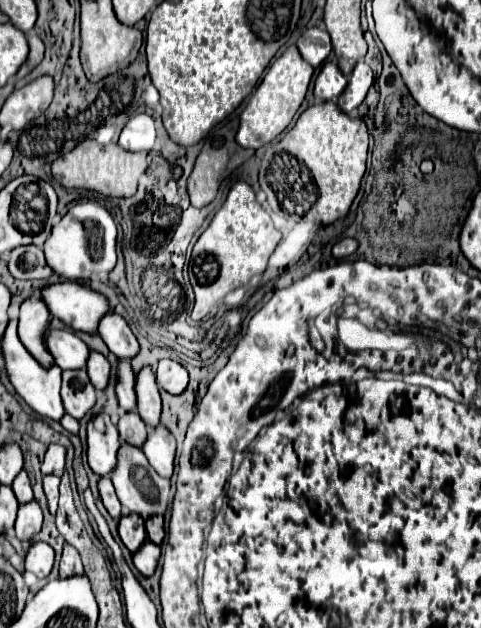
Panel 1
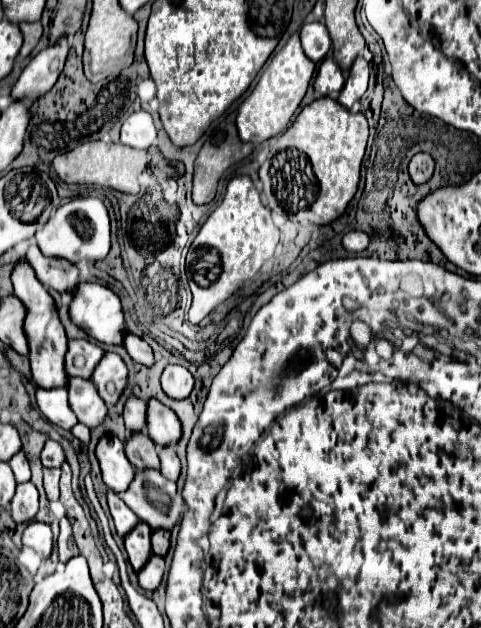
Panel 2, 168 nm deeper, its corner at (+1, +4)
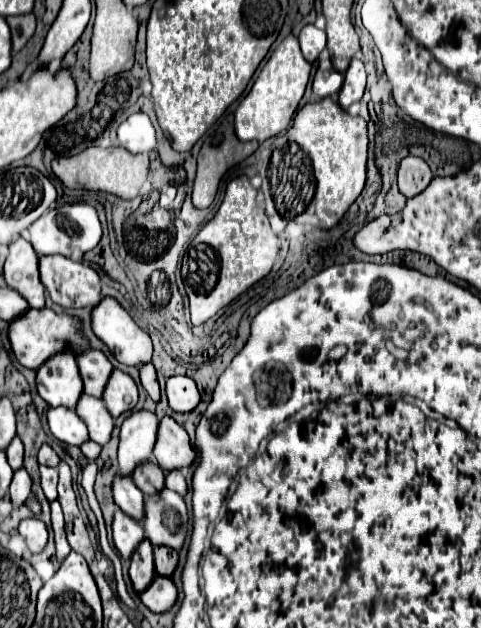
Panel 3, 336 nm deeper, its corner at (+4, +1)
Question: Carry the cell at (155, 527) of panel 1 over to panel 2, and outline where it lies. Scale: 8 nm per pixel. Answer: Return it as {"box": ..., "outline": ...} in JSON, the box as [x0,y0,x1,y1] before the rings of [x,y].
{"box":[151,530,171,556],"outline":[[[155,530],[151,534],[151,544],[153,544],[153,554],[165,556],[171,546],[171,534],[167,530]]]}

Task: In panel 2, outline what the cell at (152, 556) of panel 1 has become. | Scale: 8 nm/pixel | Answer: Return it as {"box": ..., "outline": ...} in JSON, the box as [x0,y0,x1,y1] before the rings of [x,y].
{"box":[139,556,165,590],"outline":[[[151,556],[149,562],[145,564],[145,568],[139,572],[139,586],[143,590],[157,590],[161,580],[163,580],[163,574],[165,574],[165,562],[161,556]]]}

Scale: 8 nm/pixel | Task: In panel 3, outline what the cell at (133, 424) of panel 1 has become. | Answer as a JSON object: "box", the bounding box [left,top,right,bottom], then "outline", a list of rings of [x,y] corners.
{"box":[132,461,164,495],"outline":[[[154,461],[140,463],[140,465],[134,469],[132,479],[134,479],[136,487],[142,489],[144,495],[158,493],[158,491],[164,487],[164,471],[162,471]]]}

